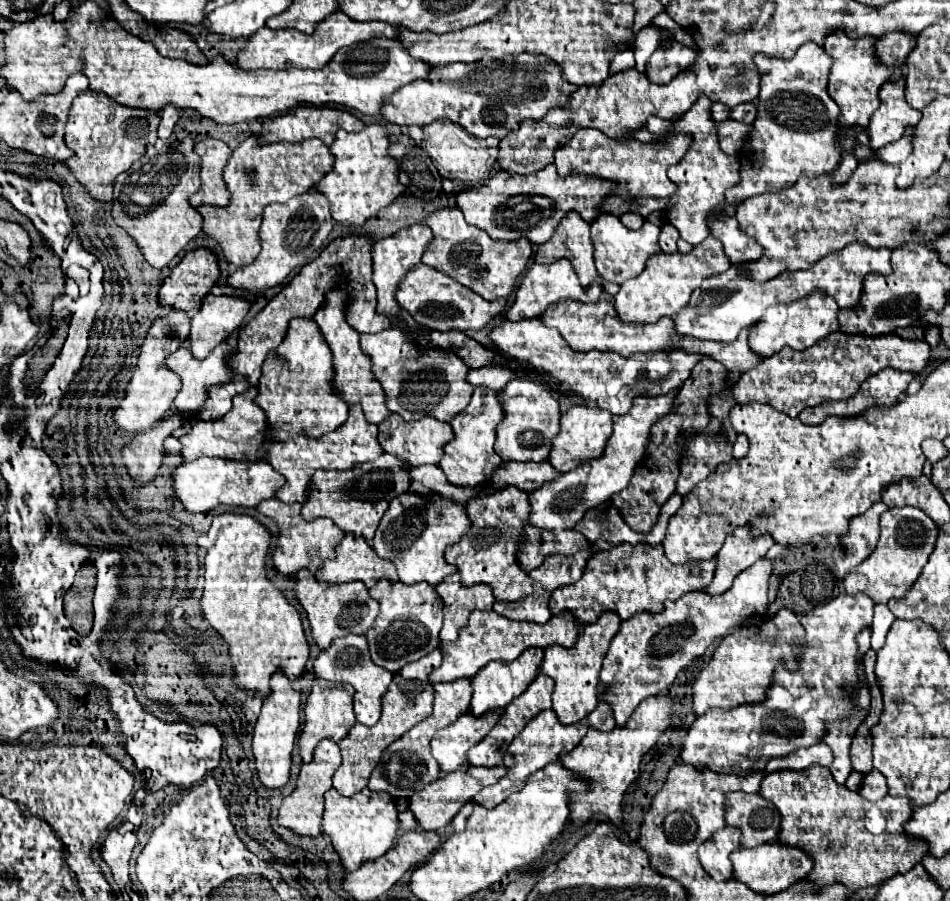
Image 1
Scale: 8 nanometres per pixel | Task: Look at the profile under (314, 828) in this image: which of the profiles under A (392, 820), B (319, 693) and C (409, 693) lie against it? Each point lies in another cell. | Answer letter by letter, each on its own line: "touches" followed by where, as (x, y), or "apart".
A: touches (323, 810)
B: touches (316, 746)
C: touches (338, 766)

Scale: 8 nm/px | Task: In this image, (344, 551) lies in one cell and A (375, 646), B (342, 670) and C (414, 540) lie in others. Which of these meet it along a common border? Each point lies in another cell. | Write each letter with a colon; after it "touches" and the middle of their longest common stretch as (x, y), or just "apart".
A: touches (386, 579)
B: apart
C: touches (385, 560)

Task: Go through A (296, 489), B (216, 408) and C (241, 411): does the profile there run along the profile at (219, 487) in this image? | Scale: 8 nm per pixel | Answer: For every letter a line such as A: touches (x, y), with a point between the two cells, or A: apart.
A: touches (276, 471)
B: apart
C: touches (223, 457)

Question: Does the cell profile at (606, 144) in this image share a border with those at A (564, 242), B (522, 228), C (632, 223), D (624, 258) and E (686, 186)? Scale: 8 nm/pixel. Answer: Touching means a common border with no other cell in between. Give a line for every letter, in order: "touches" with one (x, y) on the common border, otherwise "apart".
A: apart
B: touches (588, 175)
C: touches (634, 212)
D: touches (611, 213)
E: touches (678, 160)

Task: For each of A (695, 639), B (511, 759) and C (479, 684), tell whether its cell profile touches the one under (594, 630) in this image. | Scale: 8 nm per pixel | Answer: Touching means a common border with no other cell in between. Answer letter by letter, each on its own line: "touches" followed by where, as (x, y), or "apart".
A: touches (603, 659)
B: touches (575, 721)
C: touches (541, 661)

